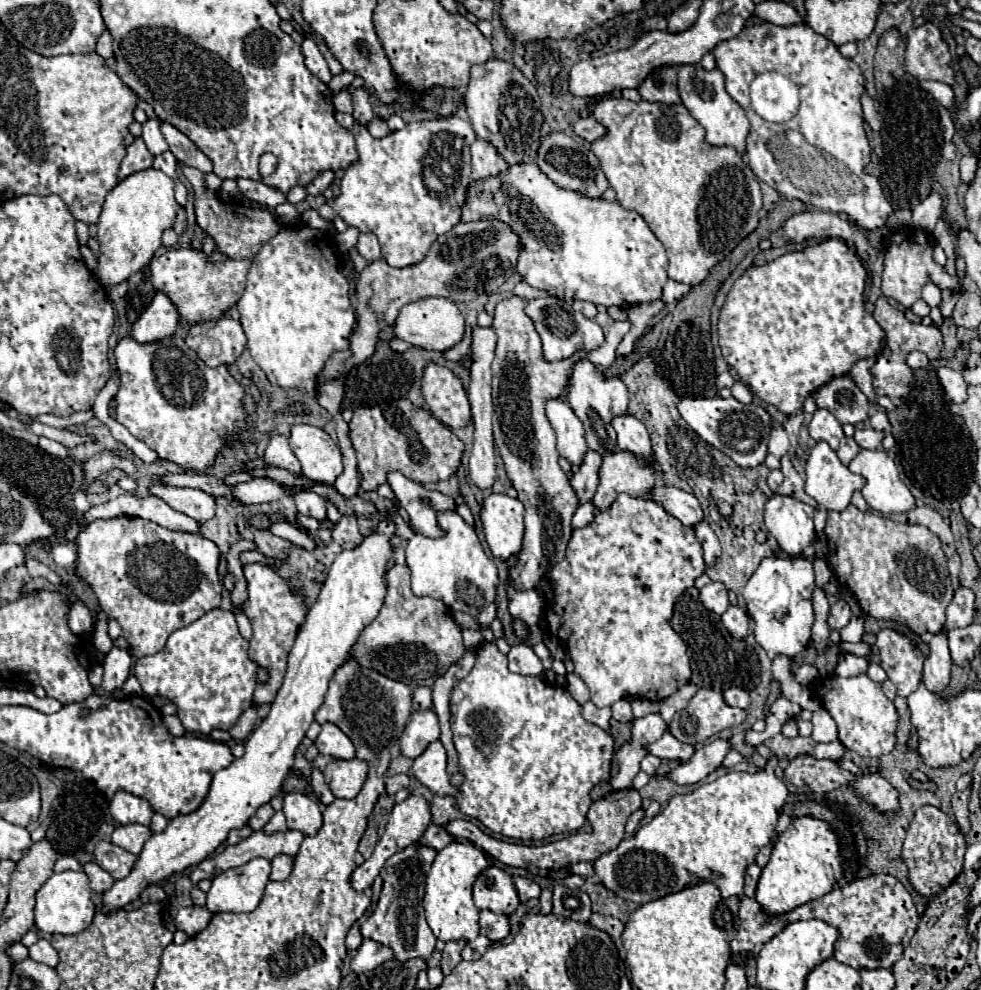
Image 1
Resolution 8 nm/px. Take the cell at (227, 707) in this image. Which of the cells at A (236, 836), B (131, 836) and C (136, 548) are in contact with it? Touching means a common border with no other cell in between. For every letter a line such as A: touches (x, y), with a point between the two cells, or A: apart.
A: apart
B: apart
C: touches (176, 630)

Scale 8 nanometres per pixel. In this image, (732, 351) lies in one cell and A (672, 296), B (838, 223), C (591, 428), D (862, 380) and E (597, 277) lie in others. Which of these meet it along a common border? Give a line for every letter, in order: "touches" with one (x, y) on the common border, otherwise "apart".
A: apart
B: touches (836, 238)
C: apart
D: touches (859, 360)
E: apart

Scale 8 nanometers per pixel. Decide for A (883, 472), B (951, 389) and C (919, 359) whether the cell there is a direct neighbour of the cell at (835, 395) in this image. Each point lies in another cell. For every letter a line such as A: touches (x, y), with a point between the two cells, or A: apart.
A: apart
B: apart
C: apart

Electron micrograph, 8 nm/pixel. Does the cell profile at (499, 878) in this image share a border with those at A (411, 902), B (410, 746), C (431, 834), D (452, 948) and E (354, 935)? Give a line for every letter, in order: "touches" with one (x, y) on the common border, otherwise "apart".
A: apart
B: apart
C: apart
D: apart
E: apart

